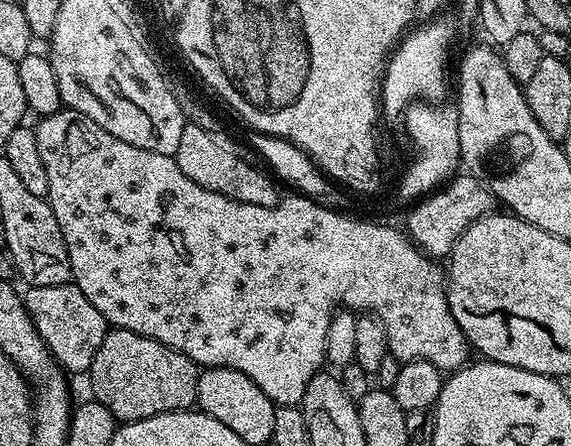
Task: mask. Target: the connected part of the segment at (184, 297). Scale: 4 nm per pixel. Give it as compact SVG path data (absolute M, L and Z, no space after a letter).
M63 107L51 116L43 116L34 128L34 148L38 151L38 160L46 171L46 189L44 195L52 206L52 214L56 214L56 222L60 222L60 234L64 234L64 242L68 246L70 259L69 275L72 283L104 314L107 325L135 331L146 335L186 355L192 363L208 368L231 368L240 370L268 394L275 406L284 404L301 405L304 390L310 379L323 367L326 359L324 338L328 334L328 322L336 309L341 306L355 314L373 314L382 321L386 335L386 347L389 355L399 362L408 360L427 360L432 362L444 374L458 371L467 363L468 345L466 336L460 330L456 318L452 318L452 310L446 297L446 282L443 269L437 268L435 261L427 256L405 231L397 232L386 224L373 224L370 220L353 220L350 216L341 216L342 212L333 207L323 206L313 199L301 194L292 194L279 199L276 206L252 206L248 202L236 202L224 194L216 194L216 190L204 190L204 186L196 186L184 170L180 170L177 159L164 154L156 154L152 150L140 150L140 146L132 146L128 142L120 142L108 130L104 130L92 118Z

